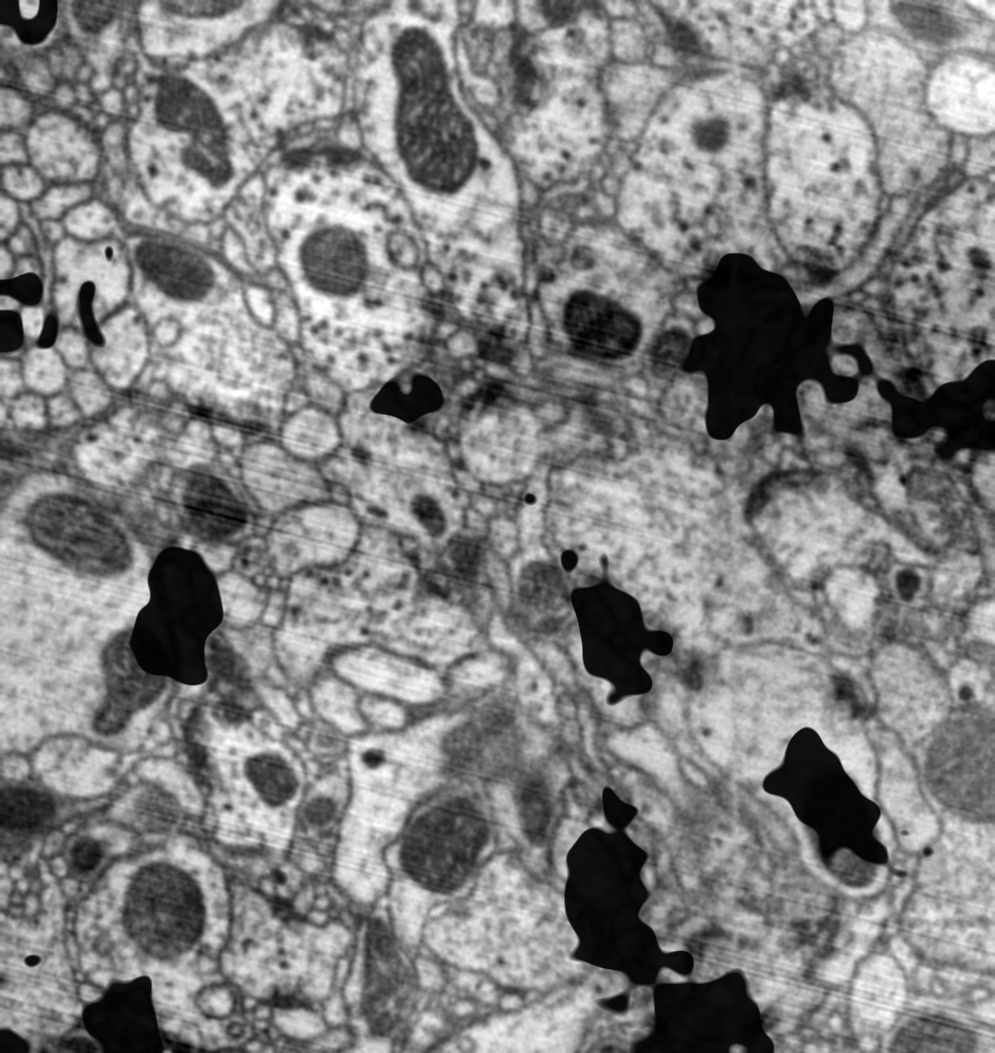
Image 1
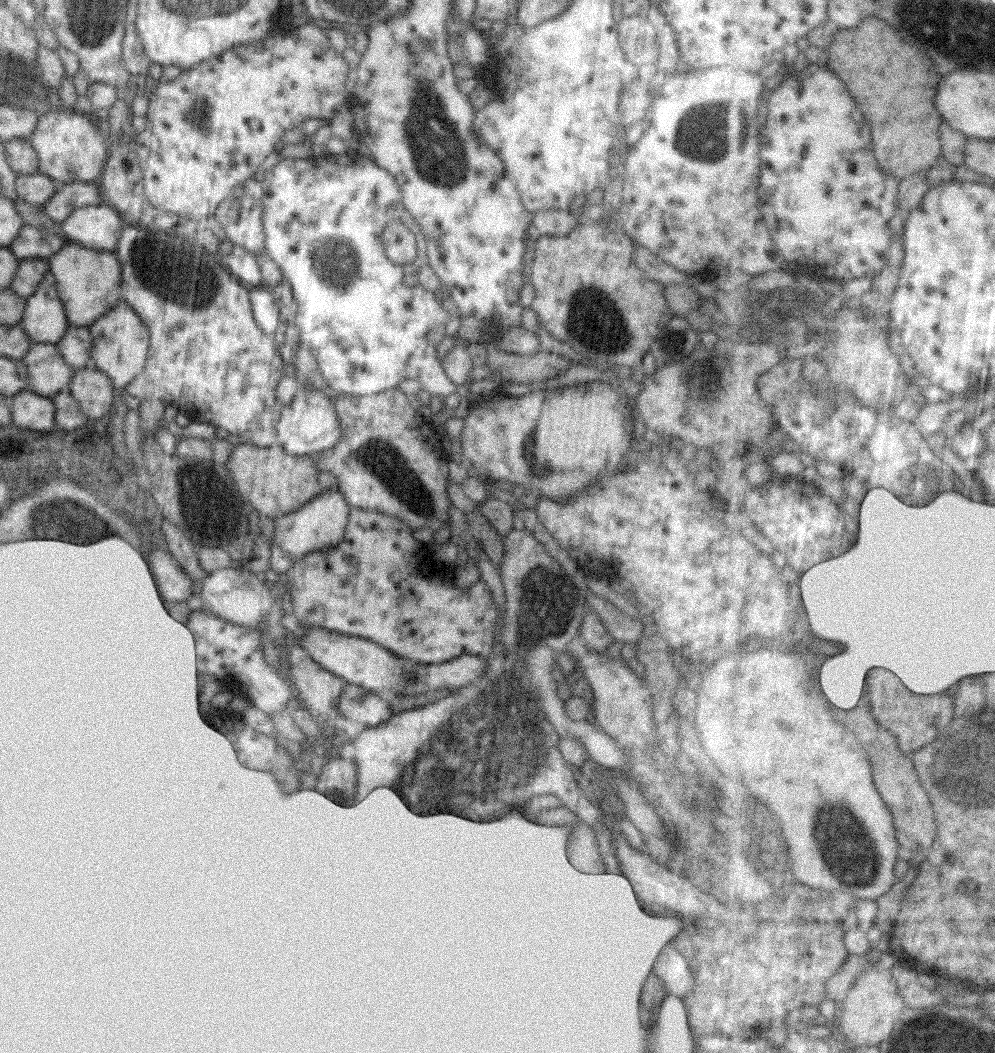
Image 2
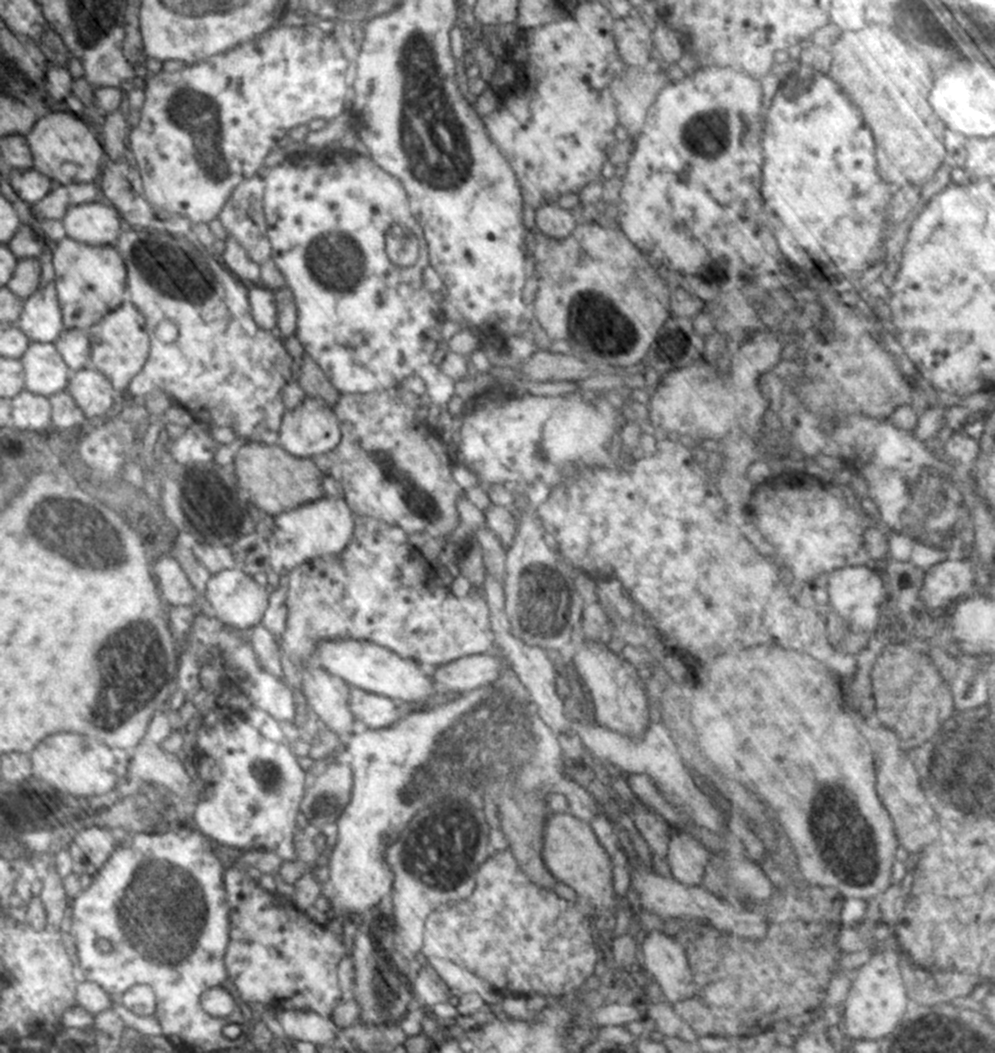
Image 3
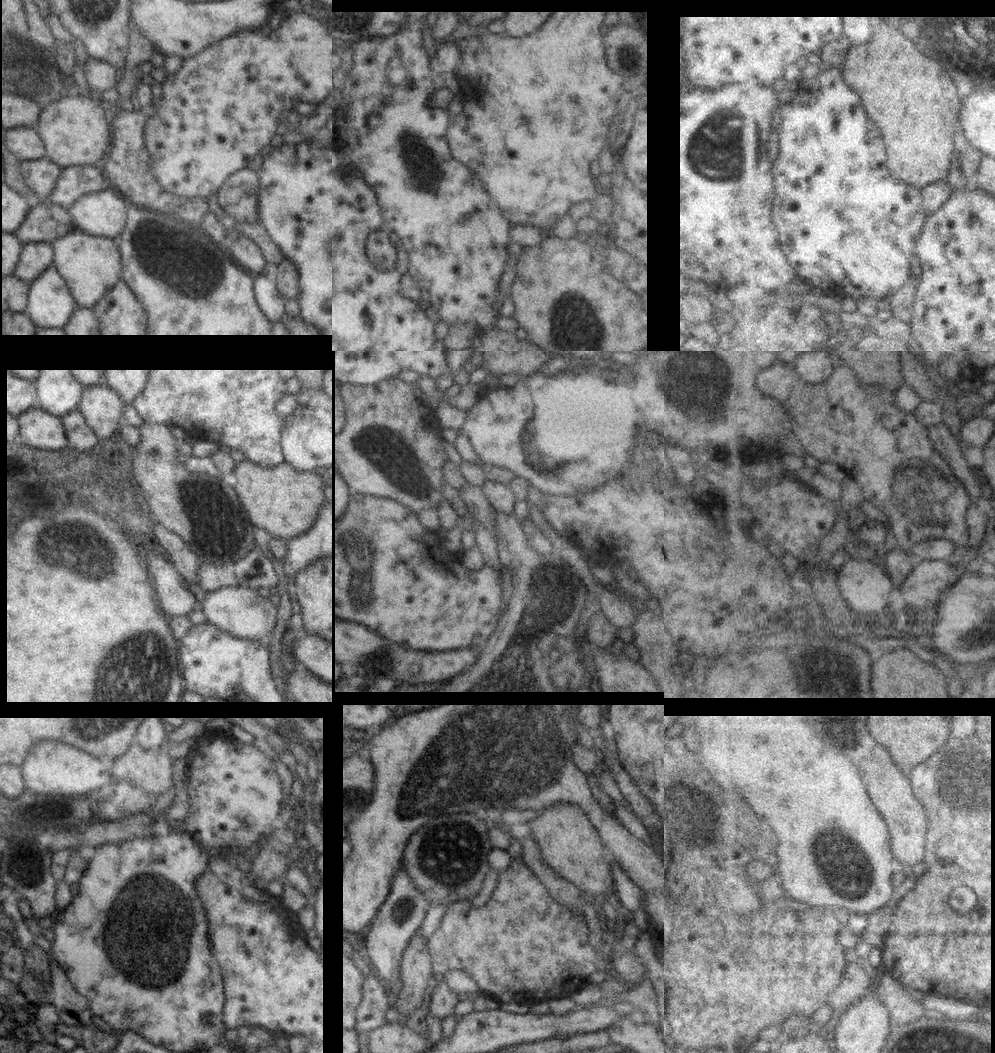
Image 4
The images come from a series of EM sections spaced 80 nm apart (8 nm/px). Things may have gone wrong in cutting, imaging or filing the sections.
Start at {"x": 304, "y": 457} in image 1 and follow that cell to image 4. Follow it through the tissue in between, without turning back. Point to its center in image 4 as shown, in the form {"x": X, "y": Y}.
{"x": 313, "y": 436}

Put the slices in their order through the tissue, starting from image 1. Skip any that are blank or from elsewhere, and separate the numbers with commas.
1, 3, 2, 4

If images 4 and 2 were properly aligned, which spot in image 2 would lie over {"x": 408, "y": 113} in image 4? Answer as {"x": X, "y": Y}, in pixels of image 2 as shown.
{"x": 425, "y": 102}

